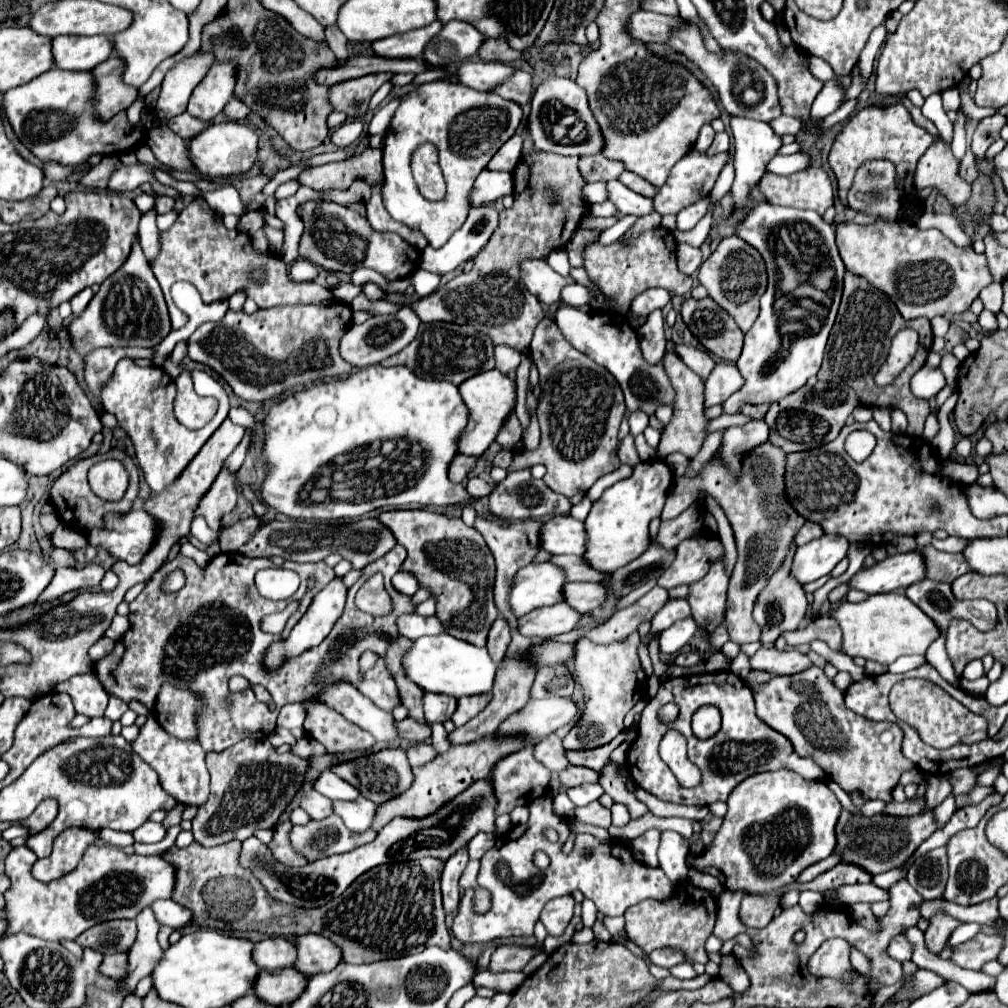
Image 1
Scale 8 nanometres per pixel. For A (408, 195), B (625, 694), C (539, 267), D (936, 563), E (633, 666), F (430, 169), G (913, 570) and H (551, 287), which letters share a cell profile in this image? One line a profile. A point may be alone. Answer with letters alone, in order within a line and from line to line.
A
B E
C H
D
F
G

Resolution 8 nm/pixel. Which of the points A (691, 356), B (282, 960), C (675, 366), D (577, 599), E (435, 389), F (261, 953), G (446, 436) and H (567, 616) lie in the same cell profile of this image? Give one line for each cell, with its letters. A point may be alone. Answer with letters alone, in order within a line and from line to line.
A
B F
C
D
E G
H

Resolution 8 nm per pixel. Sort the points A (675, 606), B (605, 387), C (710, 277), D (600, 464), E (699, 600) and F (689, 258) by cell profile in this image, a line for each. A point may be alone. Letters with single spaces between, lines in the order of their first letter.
A
B D
C
E
F

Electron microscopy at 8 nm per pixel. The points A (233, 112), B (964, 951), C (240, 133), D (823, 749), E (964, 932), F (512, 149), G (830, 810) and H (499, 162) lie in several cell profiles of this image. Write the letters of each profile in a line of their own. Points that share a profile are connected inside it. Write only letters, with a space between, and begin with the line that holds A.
A
B
C
D
E
F H
G

